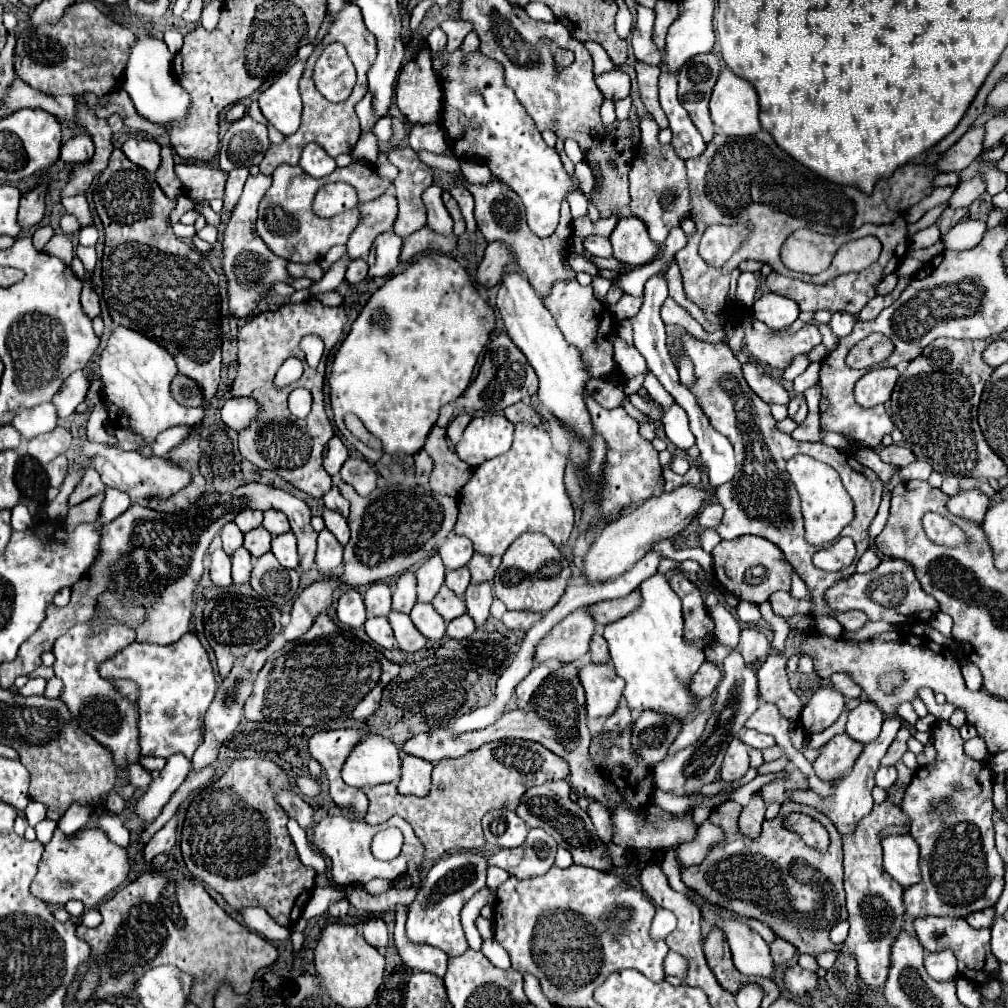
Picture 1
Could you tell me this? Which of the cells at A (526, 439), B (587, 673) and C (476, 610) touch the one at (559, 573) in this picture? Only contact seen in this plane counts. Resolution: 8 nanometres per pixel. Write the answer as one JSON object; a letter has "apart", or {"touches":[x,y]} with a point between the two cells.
{"A":{"touches":[532,533]},"B":"apart","C":{"touches":[492,590]}}

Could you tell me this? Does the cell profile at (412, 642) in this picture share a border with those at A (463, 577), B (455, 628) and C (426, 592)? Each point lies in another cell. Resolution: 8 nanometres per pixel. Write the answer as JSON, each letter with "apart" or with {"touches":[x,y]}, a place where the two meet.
{"A":"apart","B":"apart","C":"apart"}

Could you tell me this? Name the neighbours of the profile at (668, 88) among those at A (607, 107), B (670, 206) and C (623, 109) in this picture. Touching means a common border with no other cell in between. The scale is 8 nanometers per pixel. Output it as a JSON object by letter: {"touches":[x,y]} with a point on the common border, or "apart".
{"A":"apart","B":{"touches":[677,152]},"C":"apart"}

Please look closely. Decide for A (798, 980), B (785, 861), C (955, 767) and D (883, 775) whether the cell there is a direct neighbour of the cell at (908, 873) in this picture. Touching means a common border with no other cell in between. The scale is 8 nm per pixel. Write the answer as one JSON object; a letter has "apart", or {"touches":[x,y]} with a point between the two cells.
{"A":"apart","B":"apart","C":{"touches":[918,861]},"D":"apart"}

